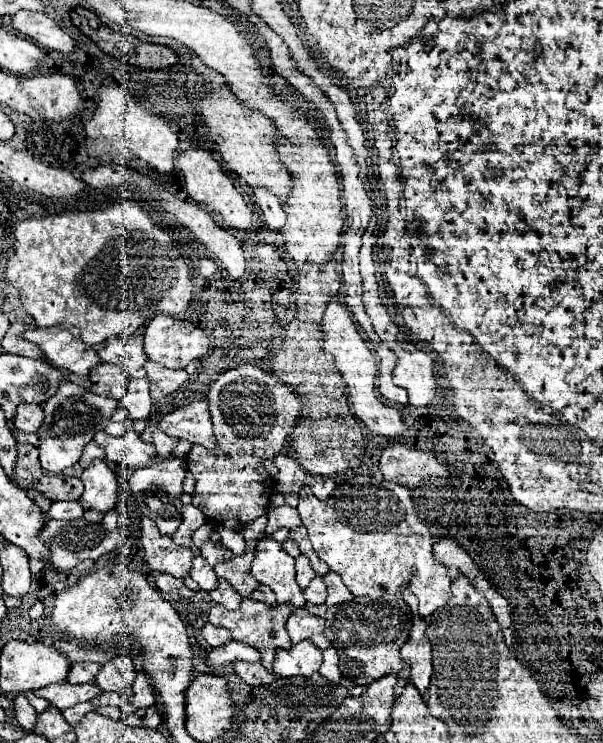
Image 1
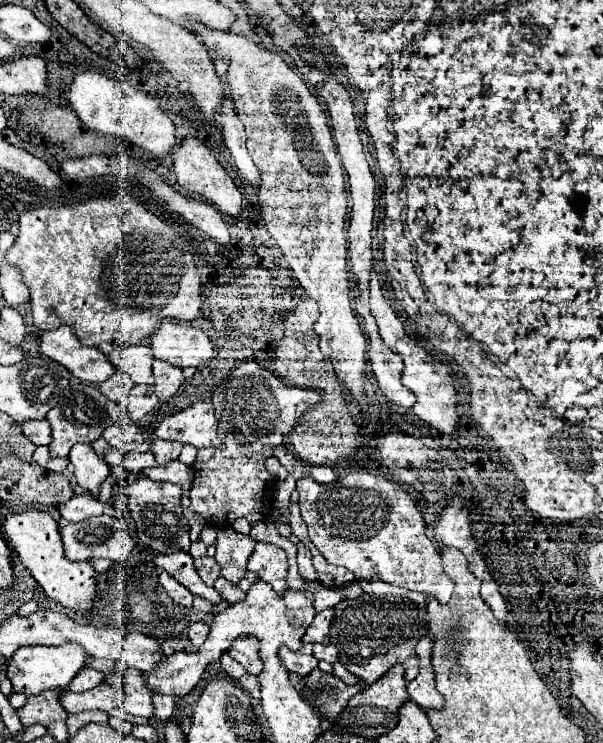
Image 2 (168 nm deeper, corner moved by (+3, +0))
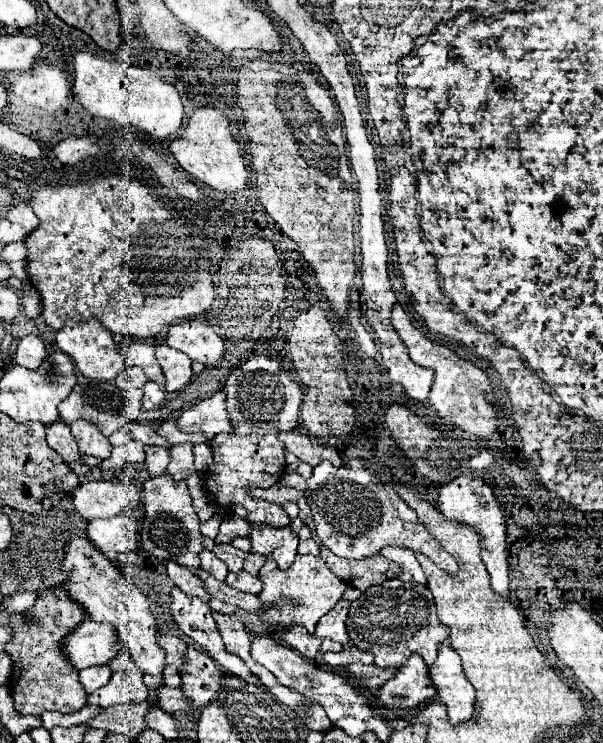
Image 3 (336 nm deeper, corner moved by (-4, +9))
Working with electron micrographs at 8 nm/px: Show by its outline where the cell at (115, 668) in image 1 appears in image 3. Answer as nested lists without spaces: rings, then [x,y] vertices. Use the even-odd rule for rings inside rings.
[[[166,685],[156,689],[154,705],[158,705],[166,713],[176,713],[176,711],[188,709],[188,701],[184,701],[184,693],[180,693],[180,687],[178,689],[168,689]]]

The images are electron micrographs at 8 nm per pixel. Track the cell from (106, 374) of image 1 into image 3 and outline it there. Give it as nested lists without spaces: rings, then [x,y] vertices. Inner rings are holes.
[[[126,367],[118,377],[116,377],[116,383],[122,387],[122,389],[134,389],[134,387],[142,387],[146,383],[146,375],[140,367]]]

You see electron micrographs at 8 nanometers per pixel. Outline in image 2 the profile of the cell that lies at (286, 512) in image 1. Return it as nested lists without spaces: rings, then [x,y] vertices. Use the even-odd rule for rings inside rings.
[[[227,526],[219,528],[219,538],[215,548],[217,548],[215,560],[221,566],[221,576],[237,584],[247,572],[247,560],[255,548],[255,540]]]

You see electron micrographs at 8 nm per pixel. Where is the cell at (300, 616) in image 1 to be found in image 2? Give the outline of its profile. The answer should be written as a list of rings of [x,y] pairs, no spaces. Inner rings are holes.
[[[323,610],[315,616],[313,624],[307,628],[305,636],[303,636],[303,644],[329,644],[329,626],[333,620],[333,610]]]

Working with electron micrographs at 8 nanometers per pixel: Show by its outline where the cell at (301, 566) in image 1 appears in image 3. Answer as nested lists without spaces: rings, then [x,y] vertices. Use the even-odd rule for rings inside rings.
[[[302,527],[302,531],[298,533],[298,537],[300,537],[298,553],[302,553],[302,555],[318,555],[318,545],[314,543],[308,527]]]

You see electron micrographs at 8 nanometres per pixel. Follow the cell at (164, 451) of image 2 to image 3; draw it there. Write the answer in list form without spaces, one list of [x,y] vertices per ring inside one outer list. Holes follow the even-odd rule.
[[[180,443],[172,445],[168,449],[170,453],[170,465],[168,465],[168,475],[174,477],[176,481],[186,479],[190,473],[194,473],[194,457],[192,457],[192,445],[190,443]]]

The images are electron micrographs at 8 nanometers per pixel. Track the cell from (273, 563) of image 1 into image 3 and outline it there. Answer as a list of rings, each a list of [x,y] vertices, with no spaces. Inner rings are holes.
[[[256,527],[250,533],[252,553],[270,557],[280,569],[288,569],[296,559],[298,535],[290,527]]]

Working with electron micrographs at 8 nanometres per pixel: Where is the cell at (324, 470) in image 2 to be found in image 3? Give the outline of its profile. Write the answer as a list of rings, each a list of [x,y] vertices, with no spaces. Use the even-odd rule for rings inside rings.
[[[299,431],[281,432],[278,438],[284,443],[286,451],[293,453],[302,462],[308,463],[312,467],[324,459],[328,459],[334,467],[342,465],[340,455],[332,447],[322,445],[318,439],[310,438]]]

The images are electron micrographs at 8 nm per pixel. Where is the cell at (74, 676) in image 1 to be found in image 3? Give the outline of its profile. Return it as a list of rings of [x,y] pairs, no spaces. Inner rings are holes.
[[[98,665],[98,667],[88,667],[88,669],[82,669],[80,671],[80,683],[84,685],[84,689],[88,693],[96,691],[98,687],[106,685],[110,681],[110,667],[108,665]]]

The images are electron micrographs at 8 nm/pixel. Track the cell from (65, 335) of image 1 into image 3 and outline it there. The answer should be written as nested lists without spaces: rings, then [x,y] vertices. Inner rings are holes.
[[[66,321],[60,331],[56,331],[56,341],[60,351],[64,351],[80,369],[84,377],[90,379],[100,379],[100,381],[112,381],[122,369],[124,369],[124,357],[120,355],[116,343],[112,341],[112,335],[98,323],[98,321],[88,321],[88,323],[72,323]]]

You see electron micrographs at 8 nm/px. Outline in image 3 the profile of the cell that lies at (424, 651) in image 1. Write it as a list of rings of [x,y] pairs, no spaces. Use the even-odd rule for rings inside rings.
[[[442,643],[438,647],[438,659],[430,665],[430,679],[436,689],[436,699],[448,707],[448,719],[452,723],[462,723],[472,717],[474,689],[462,673],[458,653],[450,645]]]

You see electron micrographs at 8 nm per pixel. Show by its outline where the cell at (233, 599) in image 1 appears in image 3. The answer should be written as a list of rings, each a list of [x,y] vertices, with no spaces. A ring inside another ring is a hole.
[[[242,571],[242,573],[228,573],[226,577],[226,583],[234,589],[260,589],[262,583],[258,577]]]

